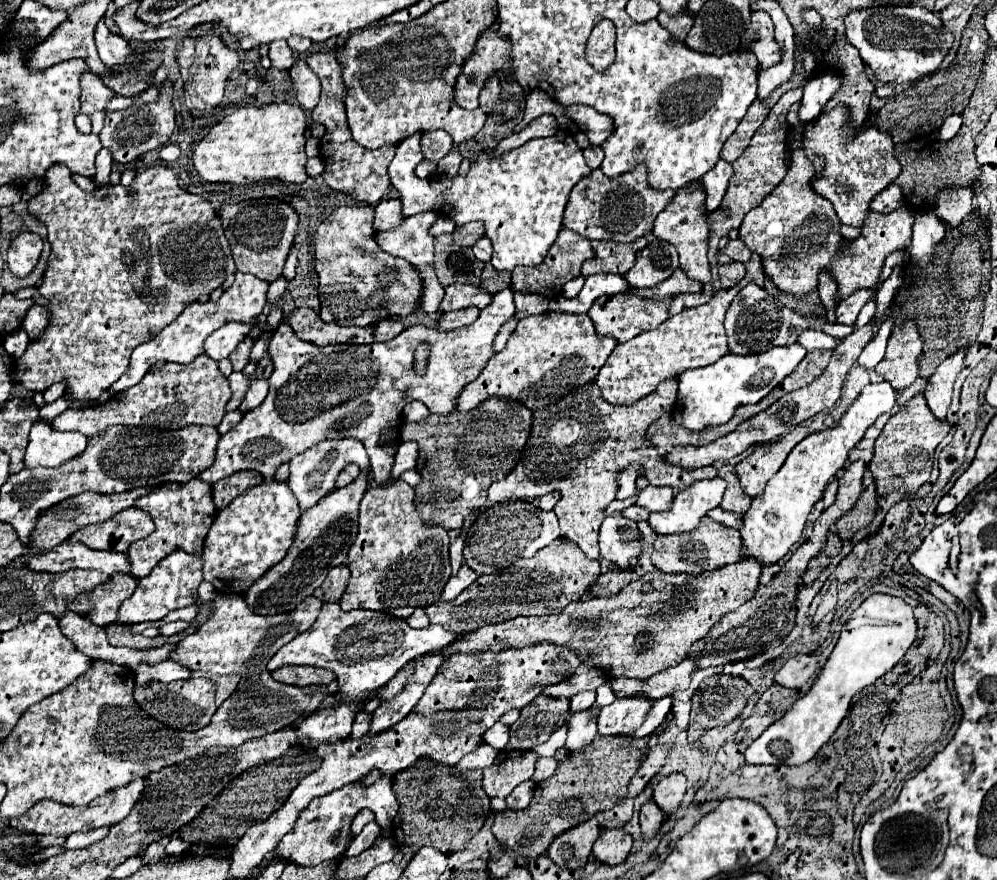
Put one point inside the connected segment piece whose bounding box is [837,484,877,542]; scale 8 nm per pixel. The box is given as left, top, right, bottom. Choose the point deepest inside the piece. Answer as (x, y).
(861, 514)

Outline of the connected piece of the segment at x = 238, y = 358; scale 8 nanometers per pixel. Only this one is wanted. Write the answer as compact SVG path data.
M247 336L247 340L243 340L243 342L235 348L235 352L229 356L229 360L231 360L231 364L233 364L233 370L239 372L239 370L243 370L243 368L247 366L251 346L253 346L253 340Z

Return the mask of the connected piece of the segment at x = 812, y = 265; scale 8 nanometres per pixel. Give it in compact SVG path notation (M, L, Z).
M801 148L791 152L791 166L785 178L775 186L775 190L753 208L741 228L739 238L747 244L751 252L761 256L765 276L785 294L791 296L807 296L819 286L819 272L825 270L833 274L837 284L835 302L849 298L853 292L861 288L875 288L879 282L883 262L889 254L901 252L911 244L911 224L913 214L901 206L895 212L879 214L869 212L865 226L861 226L861 234L855 240L847 240L841 236L841 222L829 200L821 198L809 188L811 176L821 168L821 160L805 160Z

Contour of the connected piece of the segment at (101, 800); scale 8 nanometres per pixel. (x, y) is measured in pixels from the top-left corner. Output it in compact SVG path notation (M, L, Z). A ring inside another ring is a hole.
M137 778L123 788L117 788L105 796L95 798L87 806L65 806L65 804L59 804L53 800L41 800L35 806L31 806L23 816L11 818L9 824L21 832L53 834L53 836L69 836L73 832L89 832L91 828L99 828L99 826L113 826L113 824L119 824L121 820L125 820L129 816L129 812L137 804L137 798L141 798L143 790L145 790L145 780Z

